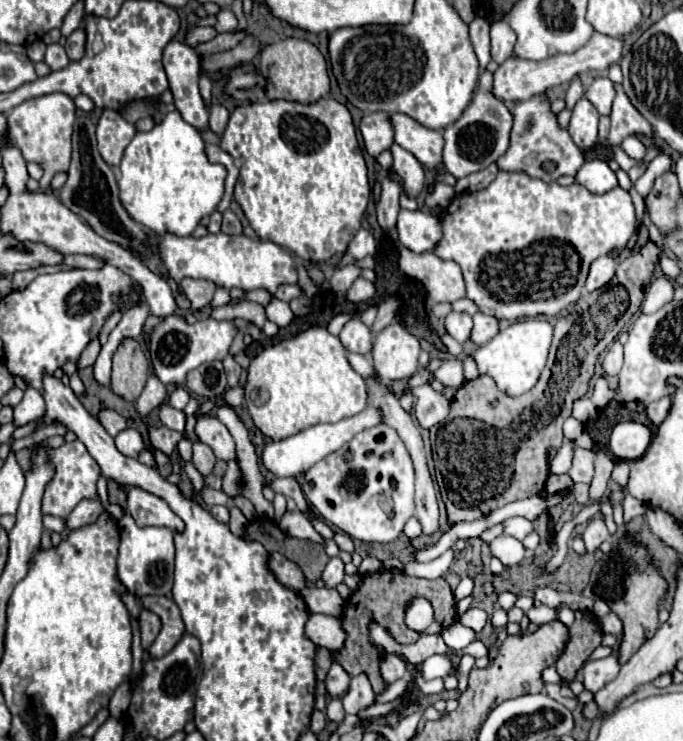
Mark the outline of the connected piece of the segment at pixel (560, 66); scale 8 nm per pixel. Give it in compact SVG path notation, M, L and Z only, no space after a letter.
M594 32L592 38L588 40L586 46L582 46L580 50L572 52L572 54L556 54L548 60L524 60L524 58L508 58L504 64L498 66L498 70L494 72L494 84L492 84L492 92L496 94L496 98L500 100L528 100L530 96L544 92L548 88L560 86L564 82L570 82L574 76L584 74L584 72L596 72L596 70L606 70L610 64L620 62L622 58L622 40L620 38L610 38L604 34Z

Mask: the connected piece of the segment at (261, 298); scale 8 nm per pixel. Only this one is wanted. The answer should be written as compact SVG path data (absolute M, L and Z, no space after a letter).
M257 289L254 291L247 292L244 295L244 297L242 297L241 299L232 299L229 304L233 305L238 302L246 300L246 301L257 302L261 304L262 306L266 307L270 303L271 298L272 298L272 295L267 290Z

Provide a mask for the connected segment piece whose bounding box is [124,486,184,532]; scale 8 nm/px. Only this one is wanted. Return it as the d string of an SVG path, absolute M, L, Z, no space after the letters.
M124 486L124 492L128 494L128 512L138 526L166 526L172 532L184 532L184 522L162 498L130 486Z

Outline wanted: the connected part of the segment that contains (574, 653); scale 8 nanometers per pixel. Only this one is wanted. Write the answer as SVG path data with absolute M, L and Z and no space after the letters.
M576 610L576 620L568 628L568 642L562 656L556 662L556 670L564 682L572 682L574 674L590 658L590 654L600 646L602 628L592 612Z

